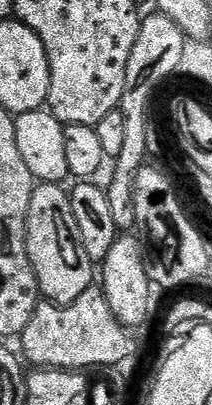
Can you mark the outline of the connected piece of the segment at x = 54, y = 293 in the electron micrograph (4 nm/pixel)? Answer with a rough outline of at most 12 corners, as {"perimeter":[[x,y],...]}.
{"perimeter":[[36,184],[29,263],[42,300],[77,303],[97,281],[62,184]]}

